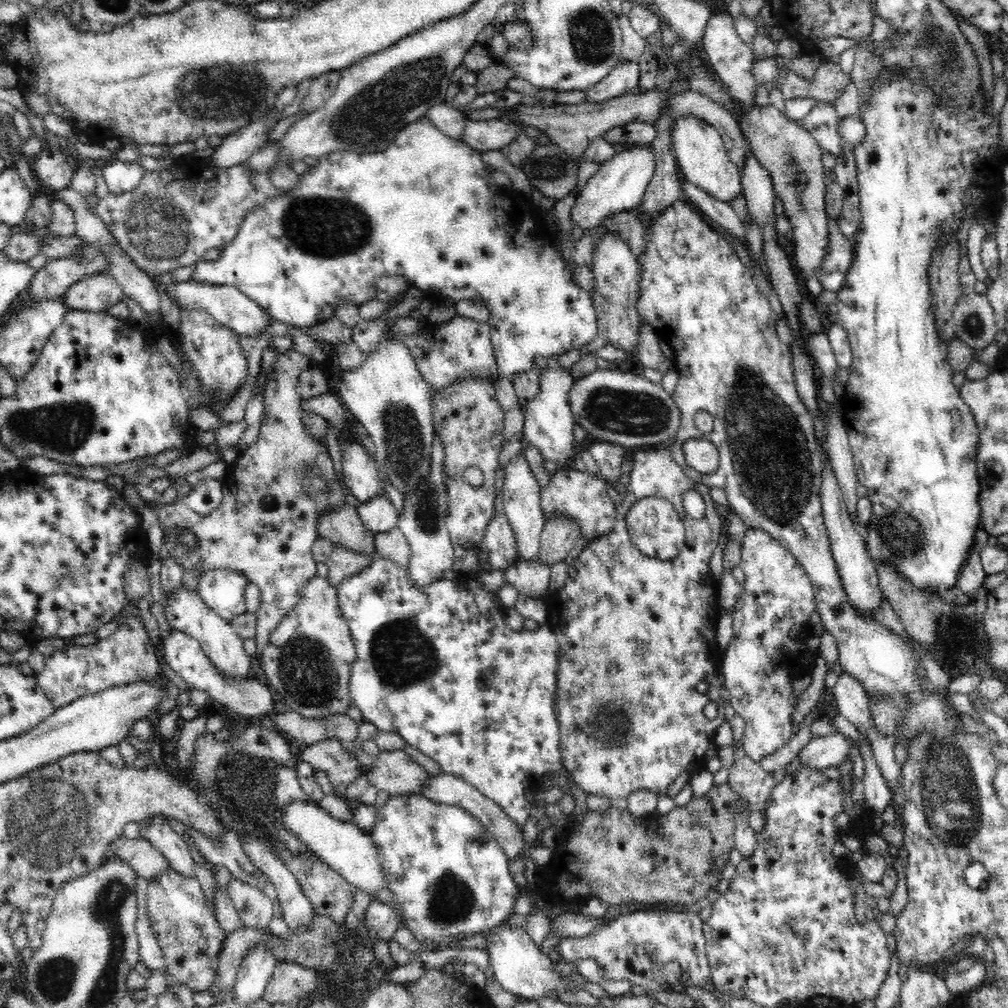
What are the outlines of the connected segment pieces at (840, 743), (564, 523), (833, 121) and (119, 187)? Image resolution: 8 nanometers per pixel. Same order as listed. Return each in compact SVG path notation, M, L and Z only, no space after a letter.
M840 732L822 738L812 738L798 752L800 766L806 765L816 769L840 766L840 762L850 754L848 738Z
M557 517L550 523L546 523L540 535L540 559L542 563L552 566L562 562L568 556L568 552L576 546L580 529L568 521Z
M817 102L817 106L803 119L803 127L816 139L820 148L838 156L842 142L838 135L840 118L833 103Z
M120 157L108 159L103 168L103 177L108 190L112 194L128 192L140 184L140 178L144 176L144 166L136 162L120 162Z

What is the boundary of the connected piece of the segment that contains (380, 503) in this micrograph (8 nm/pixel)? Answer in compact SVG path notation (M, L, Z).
M382 492L374 501L367 504L360 503L357 510L363 524L374 533L390 532L392 528L397 527L399 513L394 504Z

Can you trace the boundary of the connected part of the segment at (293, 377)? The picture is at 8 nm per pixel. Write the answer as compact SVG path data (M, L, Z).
M287 350L286 352L280 353L278 358L276 358L274 362L274 374L270 374L267 376L265 381L265 387L262 391L263 393L263 404L266 404L266 408L264 408L263 415L267 415L267 418L262 420L264 424L262 424L262 430L259 430L259 435L256 438L256 442L252 442L246 450L241 450L239 454L239 458L228 468L230 469L230 474L227 474L224 480L222 480L224 484L224 488L222 488L223 492L223 500L220 503L220 506L217 510L214 510L208 516L202 516L194 510L188 508L186 503L182 503L177 500L172 502L171 504L156 504L156 514L158 515L158 522L160 523L160 527L180 527L180 528L189 528L192 532L196 532L196 536L199 539L199 548L196 550L192 550L192 552L187 552L184 549L171 548L167 554L174 558L174 560L178 560L180 564L182 564L182 568L198 568L200 570L200 574L202 572L206 572L207 570L214 569L224 569L224 570L234 570L238 571L244 576L246 576L249 582L256 584L261 591L261 604L258 610L255 612L257 623L256 623L256 634L255 634L255 642L256 642L256 652L258 658L261 657L264 648L269 641L269 636L272 634L272 631L278 626L279 622L282 620L282 617L291 609L298 604L300 601L300 592L303 590L304 586L307 585L308 582L312 580L312 578L316 577L316 561L312 557L312 544L314 541L320 537L319 534L319 521L328 513L332 513L334 508L338 508L342 503L345 502L345 495L343 493L343 489L340 486L339 479L334 470L334 465L332 462L332 458L330 457L330 452L326 452L326 448L324 445L318 444L312 436L308 436L306 434L306 430L304 430L304 422L302 422L302 416L300 416L300 403L302 402L302 395L298 391L299 384L299 376L302 374L304 368L309 368L314 363L307 357L307 355L300 354L297 350Z

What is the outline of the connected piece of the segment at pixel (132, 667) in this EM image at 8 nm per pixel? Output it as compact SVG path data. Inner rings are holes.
M128 613L108 638L98 639L98 642L88 646L70 645L58 649L45 658L44 670L34 675L38 686L48 697L49 704L59 709L89 694L136 684L136 680L154 680L158 676L158 670L162 670L161 660L158 660L156 653L150 646L150 638L142 621L135 613Z

